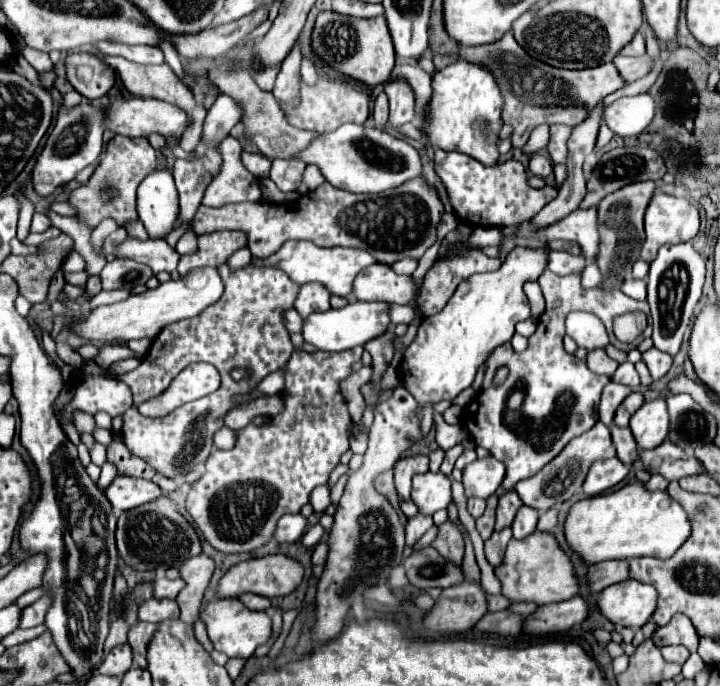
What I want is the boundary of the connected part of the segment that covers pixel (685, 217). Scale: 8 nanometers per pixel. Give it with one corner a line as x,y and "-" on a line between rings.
656,191
656,195
652,197
646,209
646,241
640,257
644,261
652,261
662,245
690,241
698,235
698,231
700,231
700,211
688,197
674,197
674,195

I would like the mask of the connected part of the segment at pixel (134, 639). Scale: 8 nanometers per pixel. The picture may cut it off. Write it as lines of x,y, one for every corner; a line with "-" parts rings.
136,623
130,627
128,631
128,643
134,651
134,665
146,669
148,661
146,661
146,649
148,649
148,641
154,635
156,625
154,623

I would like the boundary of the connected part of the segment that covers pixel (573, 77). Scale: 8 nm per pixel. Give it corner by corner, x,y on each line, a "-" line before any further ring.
506,33
500,41
490,45
462,47
460,59
482,63
490,67
490,71
494,73
506,101
502,109
502,119
504,123
510,123
514,127
512,133
514,147
524,147
532,129
540,123
548,125
564,123
570,127
580,125
590,115
590,109
594,109
594,105
598,105
612,91
626,85
626,81
618,77
618,69
614,69
612,63
604,63
592,69
570,71
570,69
556,69
538,59
532,59
516,43
512,33

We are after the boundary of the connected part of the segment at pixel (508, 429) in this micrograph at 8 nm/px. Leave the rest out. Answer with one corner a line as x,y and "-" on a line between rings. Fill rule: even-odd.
548,269
538,279
544,299
546,311
538,319
536,333
528,339
530,345
524,353
514,353
512,345
500,345
488,357
488,369
484,375
484,385
480,395
468,405
462,413
462,425
472,433
476,445
488,449
498,461
506,465
506,477
502,487
506,491
514,489
520,479
528,479
536,475
548,461
552,461
570,439
578,437
580,433
594,427
598,421
596,409
600,401
600,393
604,385
610,383
608,375
592,373
584,359
578,359
566,353
562,345
564,337
564,319
570,311
590,311
594,313
606,327
610,341
622,349
630,351
636,349
642,339
651,337
652,322
644,333
632,343
622,343
616,339
613,331
613,319
628,311
644,311
650,317
650,309
646,301
636,301
622,291
604,291
602,287
584,289
580,283
580,275
554,275
-
500,367
508,369
508,377
502,385
494,383
494,375

